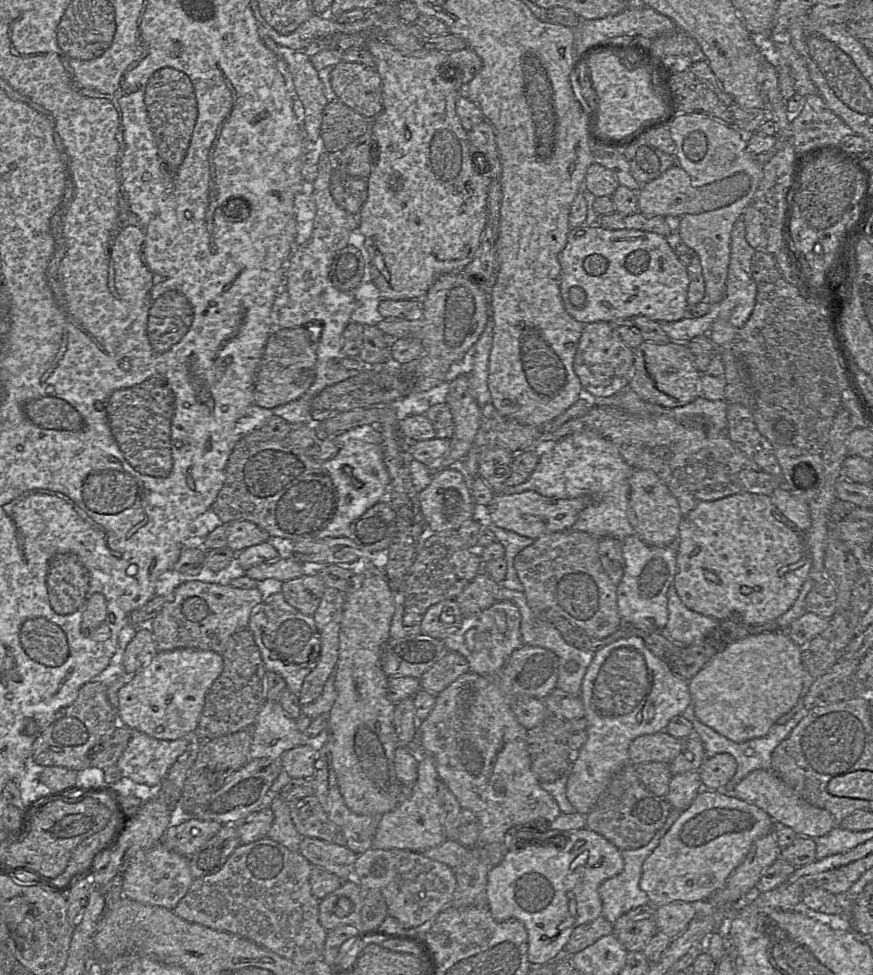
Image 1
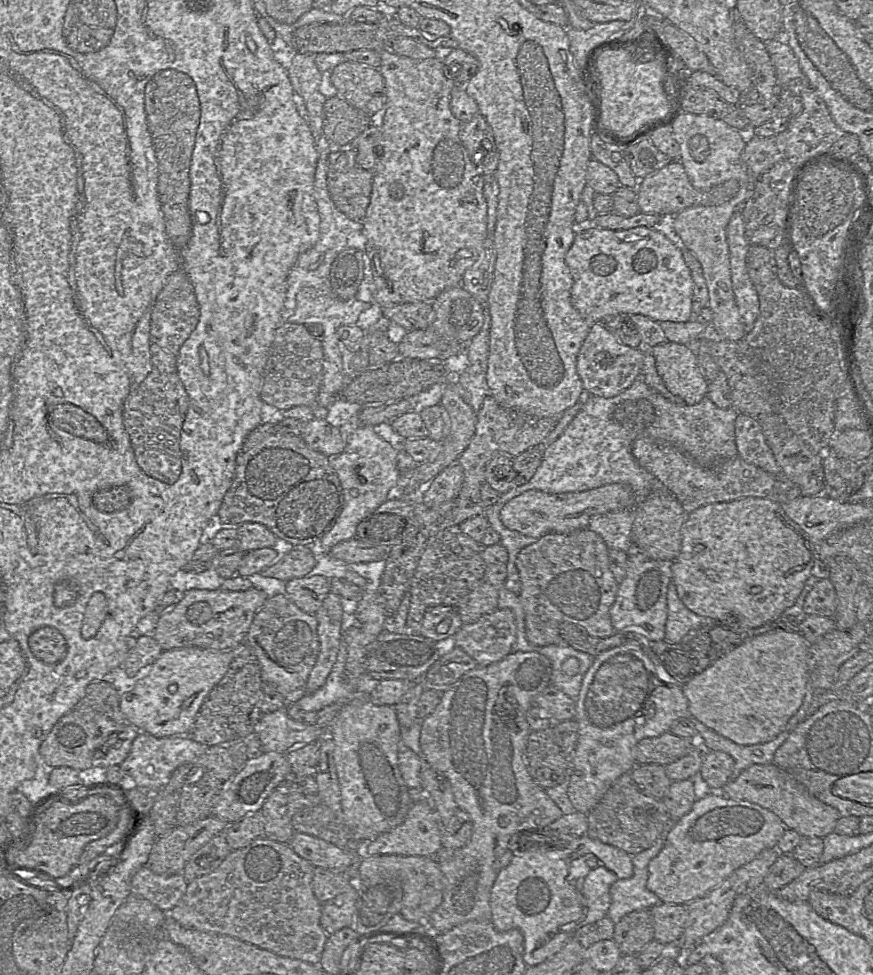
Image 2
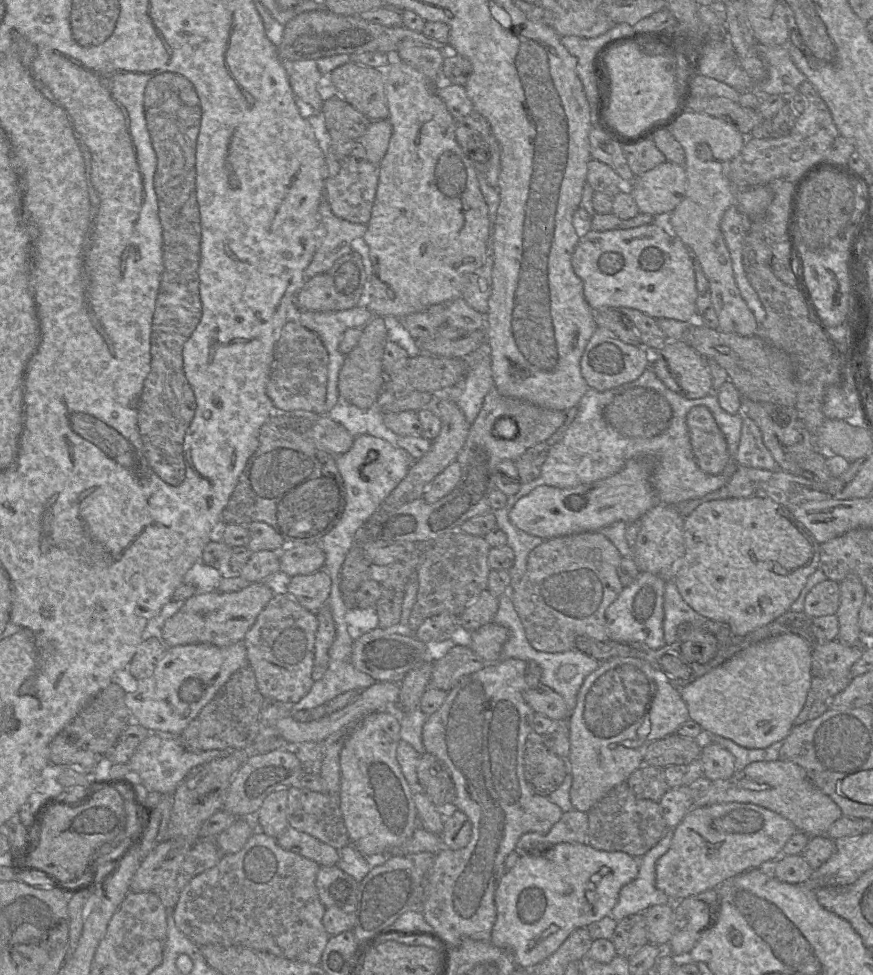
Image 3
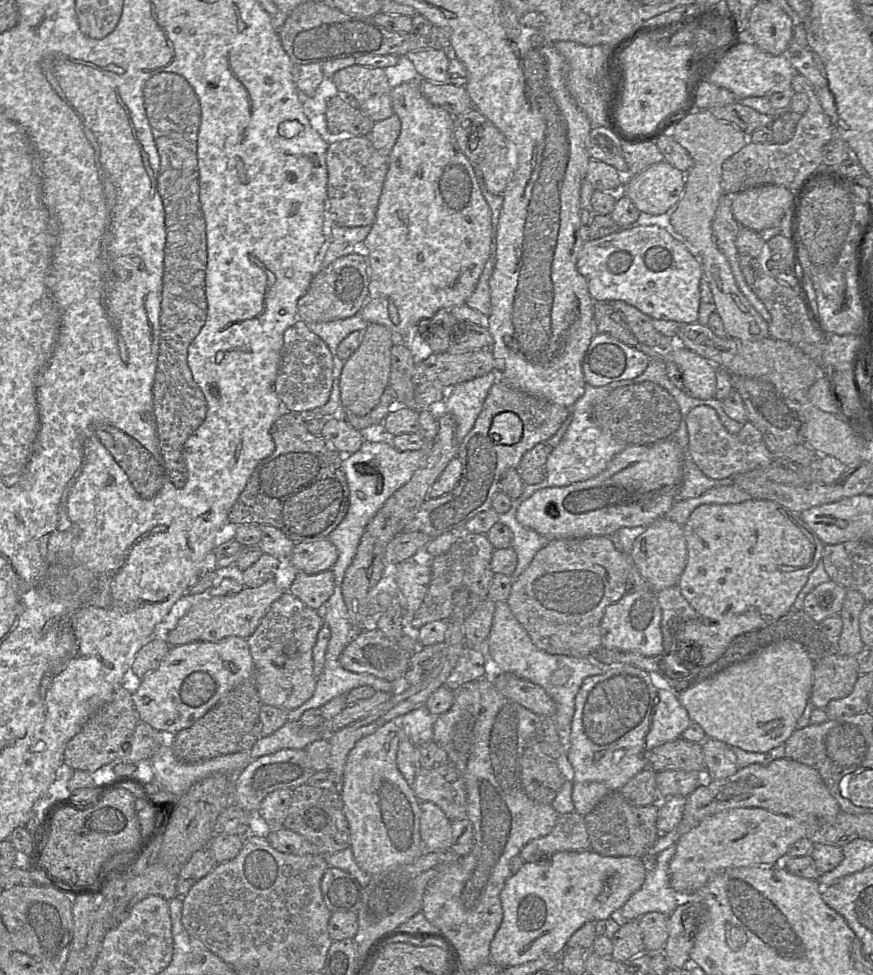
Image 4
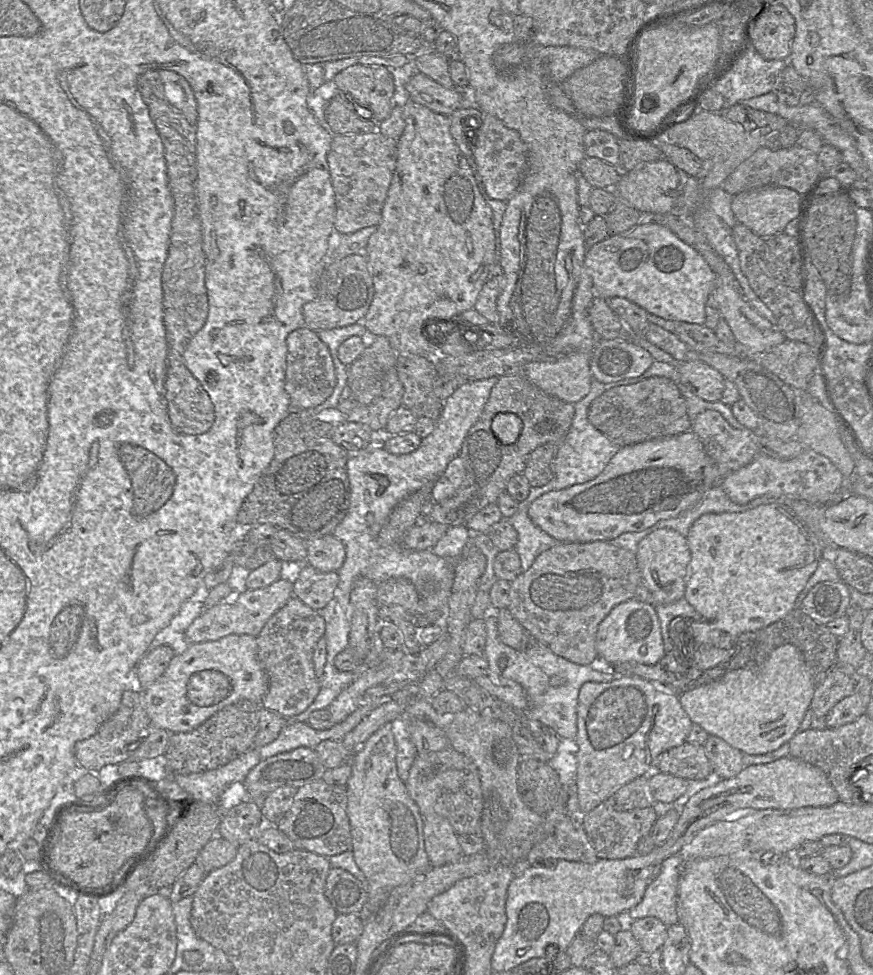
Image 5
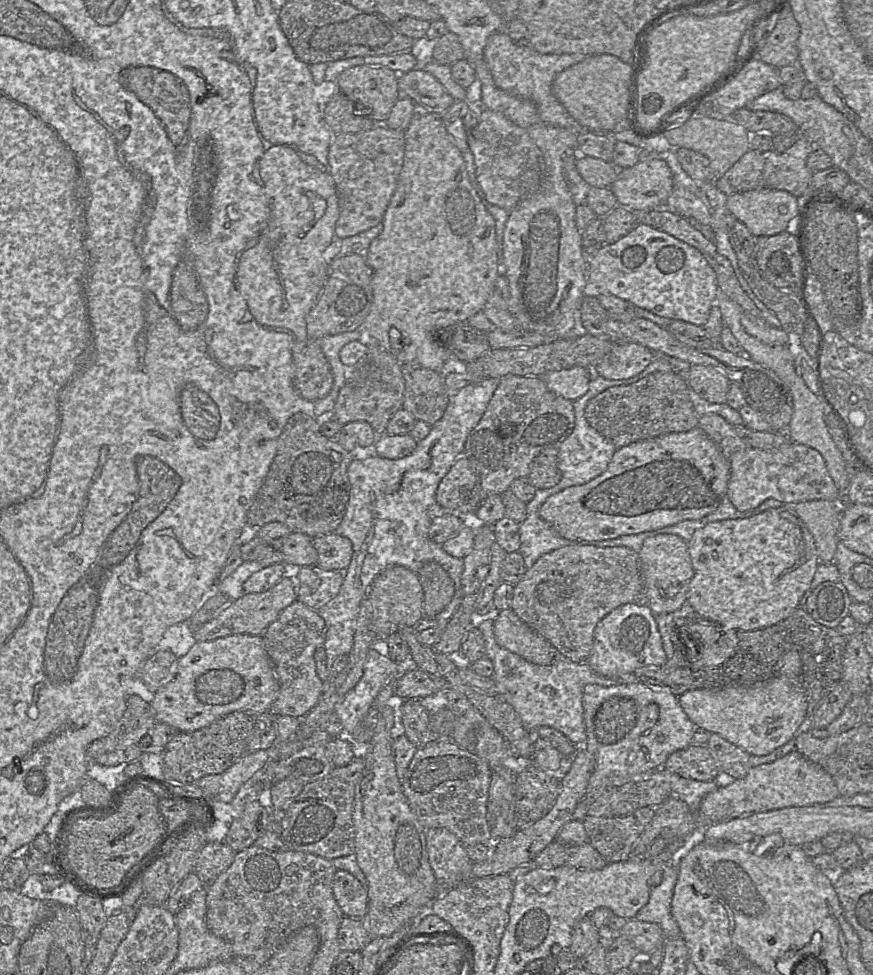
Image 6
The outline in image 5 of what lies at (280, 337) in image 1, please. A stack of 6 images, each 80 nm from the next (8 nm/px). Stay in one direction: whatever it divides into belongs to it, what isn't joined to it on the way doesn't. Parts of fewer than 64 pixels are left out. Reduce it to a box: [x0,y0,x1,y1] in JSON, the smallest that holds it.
[285,327,336,410]

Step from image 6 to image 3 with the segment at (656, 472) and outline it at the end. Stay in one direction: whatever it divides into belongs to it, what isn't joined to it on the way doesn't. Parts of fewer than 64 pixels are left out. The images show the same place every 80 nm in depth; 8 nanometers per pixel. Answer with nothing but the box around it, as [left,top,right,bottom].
[509,457,658,540]

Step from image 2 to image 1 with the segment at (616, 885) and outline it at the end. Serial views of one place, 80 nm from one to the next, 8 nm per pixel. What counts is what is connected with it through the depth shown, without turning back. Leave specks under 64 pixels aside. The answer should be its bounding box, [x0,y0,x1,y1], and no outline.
[598,808,682,924]

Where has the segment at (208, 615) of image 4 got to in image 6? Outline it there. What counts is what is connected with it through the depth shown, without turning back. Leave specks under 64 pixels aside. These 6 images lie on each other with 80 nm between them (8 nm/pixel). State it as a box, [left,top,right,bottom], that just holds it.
[193,577,297,642]

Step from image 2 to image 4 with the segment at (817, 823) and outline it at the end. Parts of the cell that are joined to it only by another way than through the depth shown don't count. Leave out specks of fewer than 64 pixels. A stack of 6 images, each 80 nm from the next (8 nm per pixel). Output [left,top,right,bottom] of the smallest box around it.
[675,758,841,838]

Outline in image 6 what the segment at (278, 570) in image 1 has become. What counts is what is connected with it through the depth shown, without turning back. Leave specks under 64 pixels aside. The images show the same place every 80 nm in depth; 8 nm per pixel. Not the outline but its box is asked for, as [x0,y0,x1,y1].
[313,533,353,572]

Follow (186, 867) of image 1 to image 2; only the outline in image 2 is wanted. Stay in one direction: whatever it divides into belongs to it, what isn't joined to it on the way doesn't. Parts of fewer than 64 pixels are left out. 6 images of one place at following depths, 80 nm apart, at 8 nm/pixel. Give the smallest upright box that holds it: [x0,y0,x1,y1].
[131,867,188,913]

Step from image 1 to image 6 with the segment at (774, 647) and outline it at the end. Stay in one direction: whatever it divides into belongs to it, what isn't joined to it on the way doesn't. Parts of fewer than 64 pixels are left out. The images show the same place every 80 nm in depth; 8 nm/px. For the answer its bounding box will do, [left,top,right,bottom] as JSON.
[678,650,808,756]

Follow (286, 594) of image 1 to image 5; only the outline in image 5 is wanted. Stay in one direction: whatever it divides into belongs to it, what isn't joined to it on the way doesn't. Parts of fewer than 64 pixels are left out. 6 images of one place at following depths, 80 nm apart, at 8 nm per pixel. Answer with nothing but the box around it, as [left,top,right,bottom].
[293,564,339,611]

